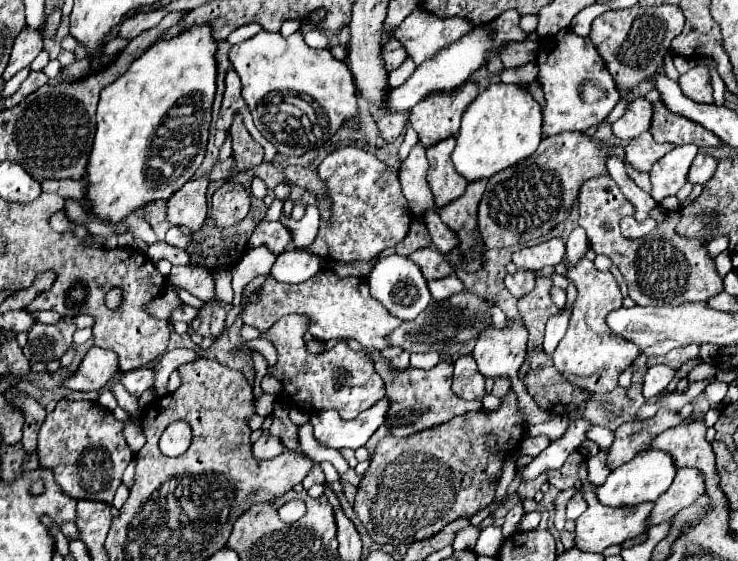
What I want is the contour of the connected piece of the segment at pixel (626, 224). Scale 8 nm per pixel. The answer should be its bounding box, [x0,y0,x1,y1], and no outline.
[620,216,657,238]

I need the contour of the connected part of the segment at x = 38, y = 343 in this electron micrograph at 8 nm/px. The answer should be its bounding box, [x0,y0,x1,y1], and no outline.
[23,318,75,364]

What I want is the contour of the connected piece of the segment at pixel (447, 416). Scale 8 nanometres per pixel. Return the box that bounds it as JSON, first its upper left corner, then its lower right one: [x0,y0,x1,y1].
[375,360,481,436]

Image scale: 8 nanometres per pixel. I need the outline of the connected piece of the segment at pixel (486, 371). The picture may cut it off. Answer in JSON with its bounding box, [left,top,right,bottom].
[473,322,527,378]

